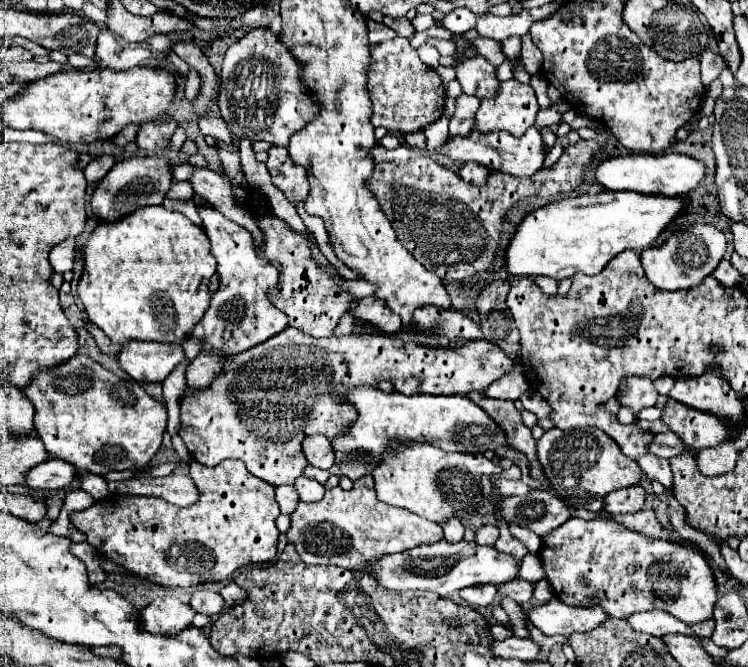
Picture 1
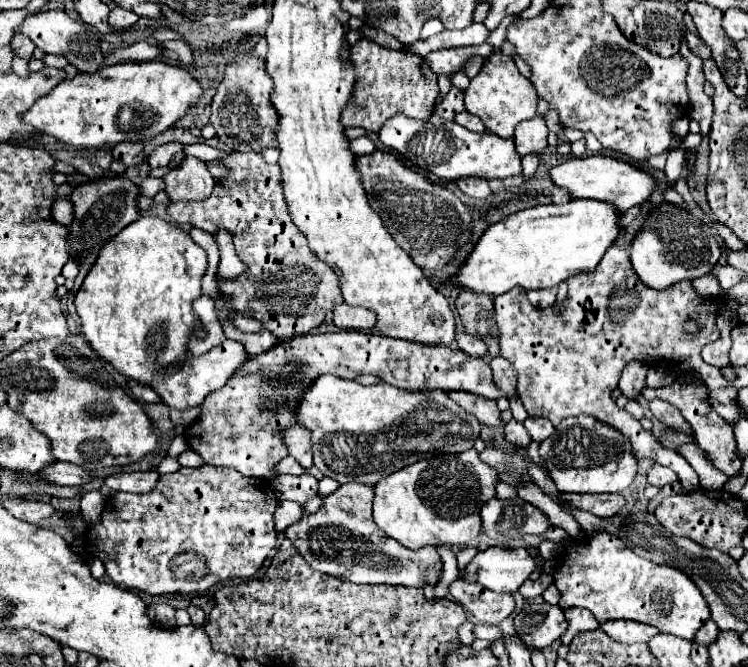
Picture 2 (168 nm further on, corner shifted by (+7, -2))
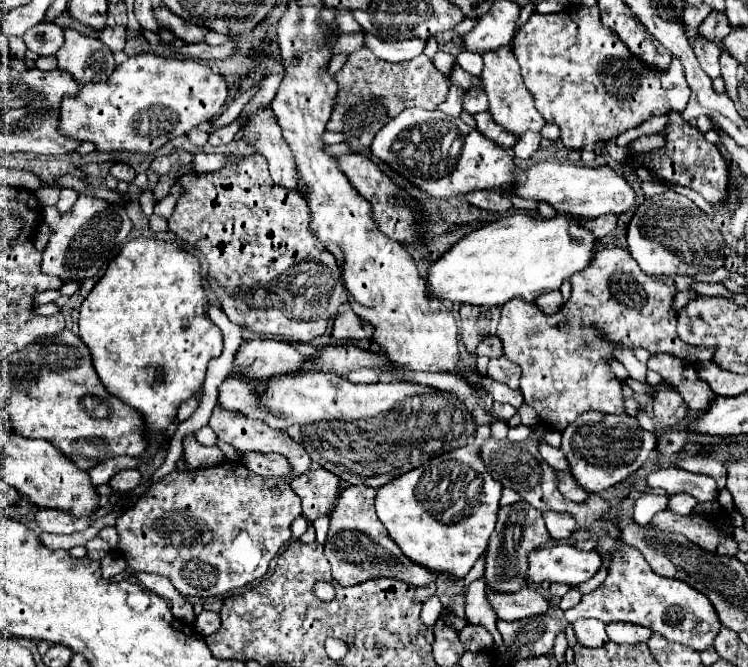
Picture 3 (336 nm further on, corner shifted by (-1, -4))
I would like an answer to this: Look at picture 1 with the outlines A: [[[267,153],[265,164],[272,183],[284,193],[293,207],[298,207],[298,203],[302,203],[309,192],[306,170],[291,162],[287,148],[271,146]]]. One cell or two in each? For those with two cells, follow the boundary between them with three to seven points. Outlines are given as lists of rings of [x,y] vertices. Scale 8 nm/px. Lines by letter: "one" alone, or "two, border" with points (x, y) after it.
A: one

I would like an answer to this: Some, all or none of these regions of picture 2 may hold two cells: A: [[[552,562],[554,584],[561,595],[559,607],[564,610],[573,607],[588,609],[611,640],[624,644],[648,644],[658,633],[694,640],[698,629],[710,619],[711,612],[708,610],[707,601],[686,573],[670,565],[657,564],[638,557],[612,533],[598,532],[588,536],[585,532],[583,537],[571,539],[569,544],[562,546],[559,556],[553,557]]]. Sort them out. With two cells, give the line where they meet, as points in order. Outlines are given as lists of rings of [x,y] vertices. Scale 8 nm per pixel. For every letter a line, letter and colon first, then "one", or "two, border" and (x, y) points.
A: two, border (600, 624), (610, 619), (632, 619), (652, 624), (660, 632)

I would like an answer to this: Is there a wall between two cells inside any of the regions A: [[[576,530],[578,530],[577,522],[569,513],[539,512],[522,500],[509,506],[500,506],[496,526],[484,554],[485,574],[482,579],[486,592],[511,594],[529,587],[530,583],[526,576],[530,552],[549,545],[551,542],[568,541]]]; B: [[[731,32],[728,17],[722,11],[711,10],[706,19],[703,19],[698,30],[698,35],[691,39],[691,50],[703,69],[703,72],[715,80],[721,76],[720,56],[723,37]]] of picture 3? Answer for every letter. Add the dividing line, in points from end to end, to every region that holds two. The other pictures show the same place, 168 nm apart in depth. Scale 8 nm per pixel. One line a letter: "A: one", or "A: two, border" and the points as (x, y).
A: two, border (542, 512), (541, 516), (551, 541)
B: two, border (698, 34), (709, 40), (720, 46)

